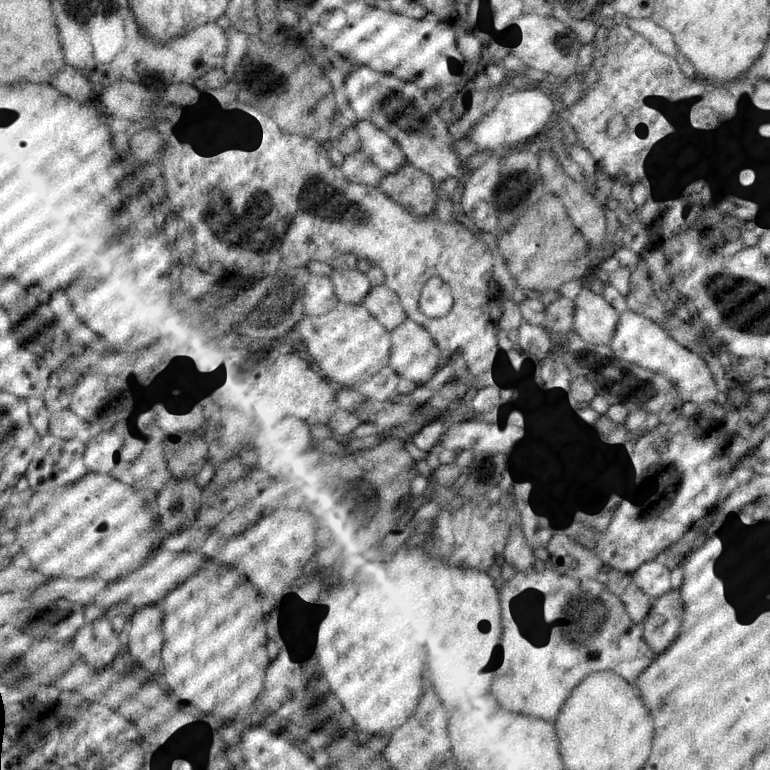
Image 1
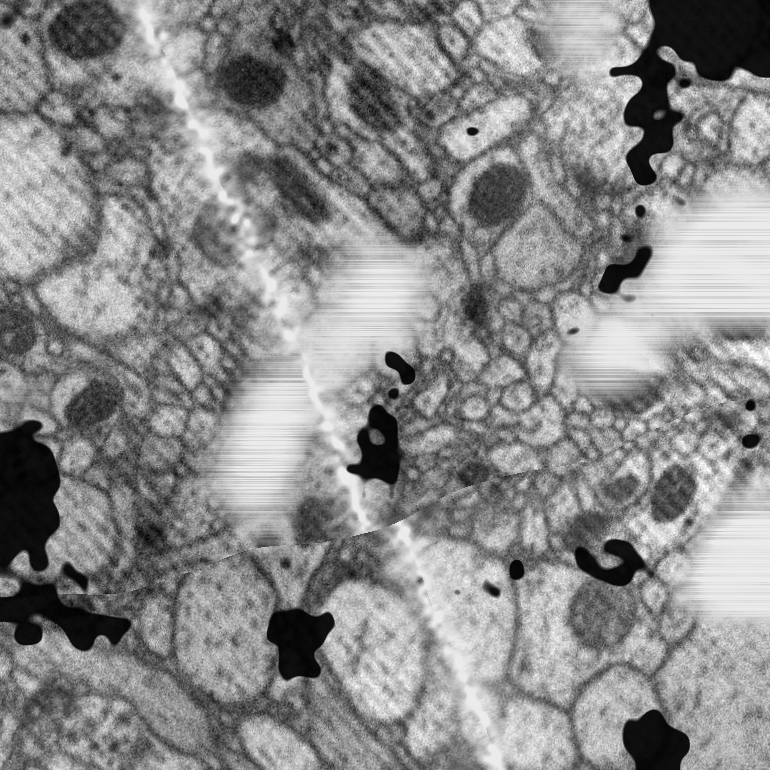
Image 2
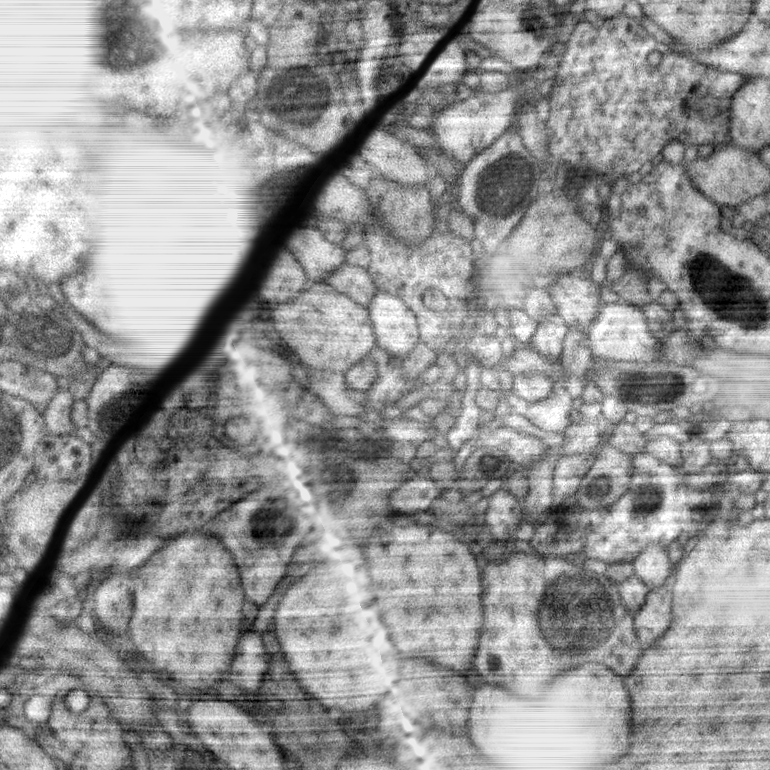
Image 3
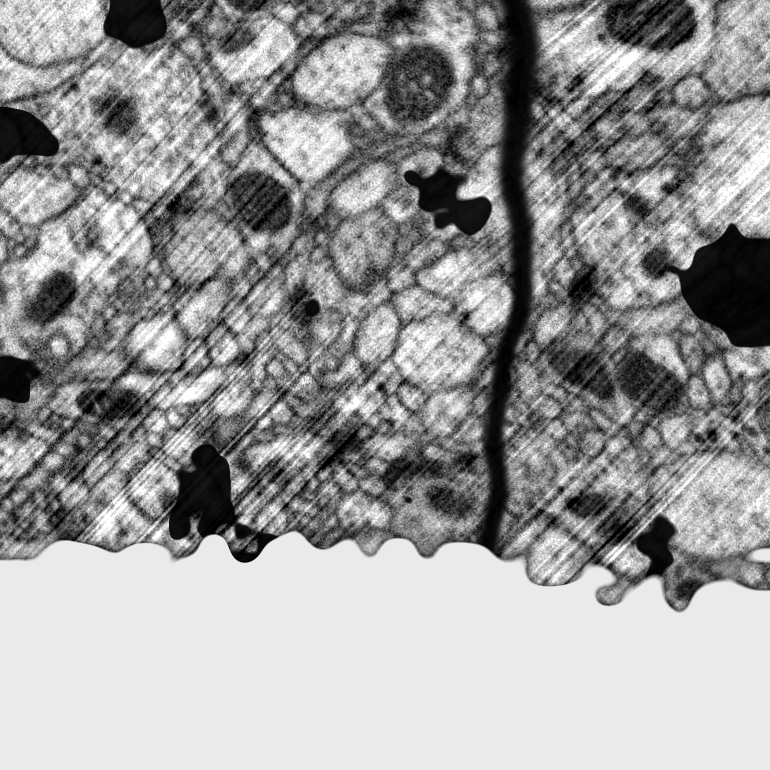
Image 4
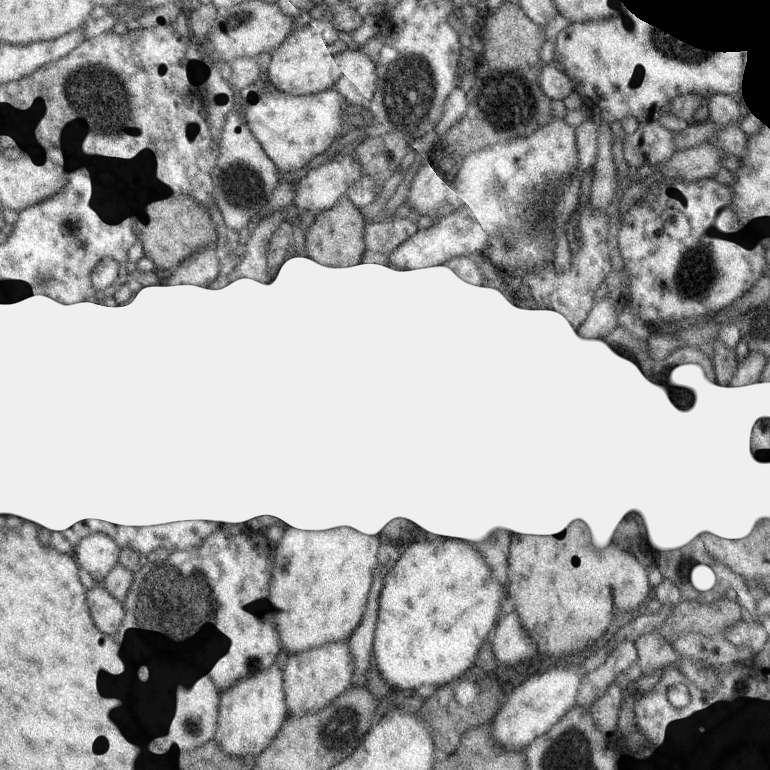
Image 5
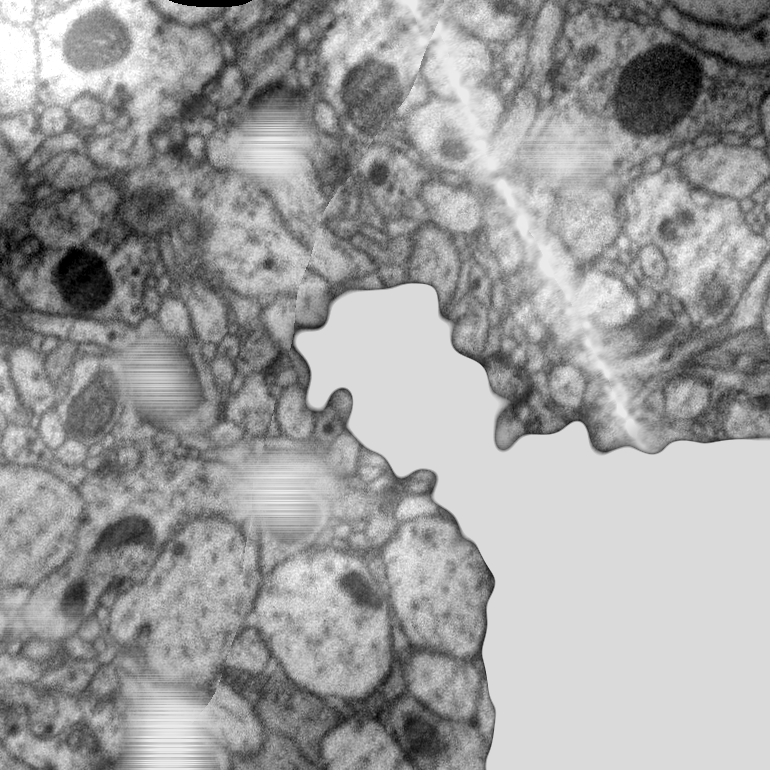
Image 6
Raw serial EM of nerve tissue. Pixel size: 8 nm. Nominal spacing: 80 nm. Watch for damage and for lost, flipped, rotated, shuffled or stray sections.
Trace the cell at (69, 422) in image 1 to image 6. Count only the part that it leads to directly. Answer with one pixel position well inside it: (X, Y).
(36, 394)

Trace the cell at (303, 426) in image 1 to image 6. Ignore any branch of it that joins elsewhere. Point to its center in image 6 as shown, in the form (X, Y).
(295, 412)

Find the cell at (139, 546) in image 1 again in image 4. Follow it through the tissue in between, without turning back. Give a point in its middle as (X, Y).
(714, 506)

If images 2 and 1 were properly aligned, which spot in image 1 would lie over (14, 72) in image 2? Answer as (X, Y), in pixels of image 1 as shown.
(19, 47)

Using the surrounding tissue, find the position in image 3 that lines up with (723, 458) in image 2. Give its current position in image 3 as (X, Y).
(701, 460)

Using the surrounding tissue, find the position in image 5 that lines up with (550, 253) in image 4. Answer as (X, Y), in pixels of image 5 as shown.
(592, 270)

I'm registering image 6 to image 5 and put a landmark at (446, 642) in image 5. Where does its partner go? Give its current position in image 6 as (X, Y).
(321, 657)

